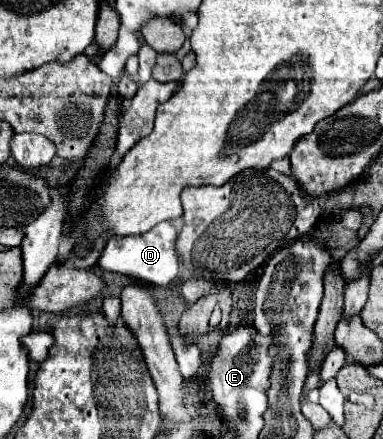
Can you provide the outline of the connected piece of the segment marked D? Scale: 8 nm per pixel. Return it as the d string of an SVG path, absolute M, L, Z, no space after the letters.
M172 220L156 224L150 232L138 234L138 236L112 236L110 234L100 258L100 268L118 272L118 274L124 274L148 284L166 286L178 276L180 260L178 260L178 254L174 252L174 240L176 240L176 228Z

